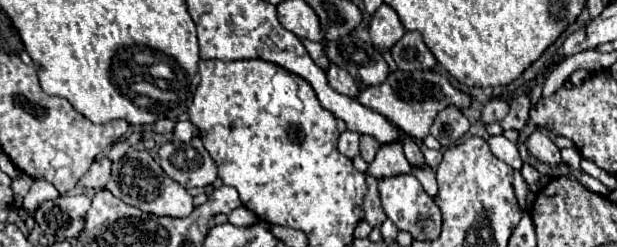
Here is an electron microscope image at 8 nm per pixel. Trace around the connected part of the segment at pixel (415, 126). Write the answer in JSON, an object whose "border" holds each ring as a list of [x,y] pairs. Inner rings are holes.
{"border":[[[394,71],[388,75],[388,79],[382,85],[362,89],[360,95],[356,97],[356,101],[362,103],[364,107],[384,115],[390,123],[394,123],[406,135],[420,139],[420,141],[428,135],[432,121],[444,107],[448,107],[448,105],[456,105],[460,109],[470,107],[470,97],[466,93],[454,89],[448,83],[448,79],[436,71],[412,71],[412,73]]]}

